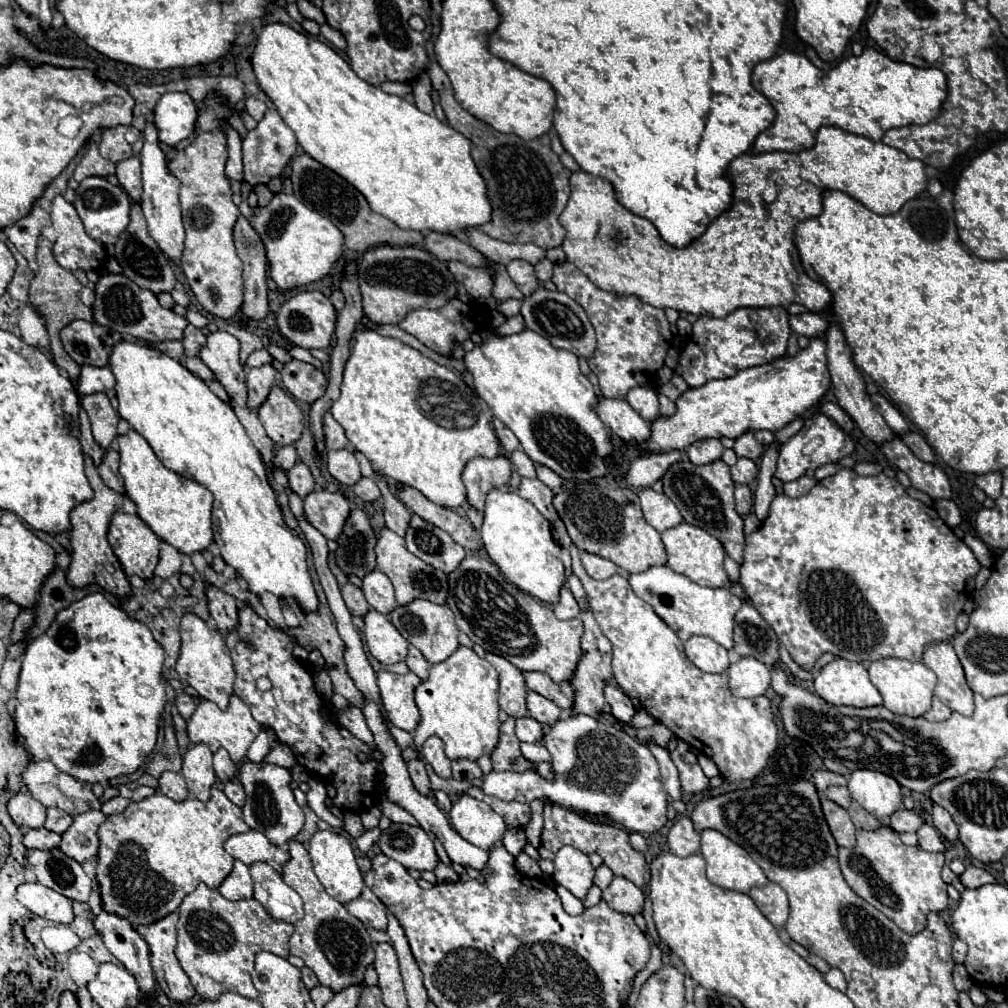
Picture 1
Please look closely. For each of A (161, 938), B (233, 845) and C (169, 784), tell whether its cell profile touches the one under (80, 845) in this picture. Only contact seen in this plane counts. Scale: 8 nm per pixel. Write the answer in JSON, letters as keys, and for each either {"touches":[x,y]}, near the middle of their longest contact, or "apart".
{"A":"apart","B":"apart","C":"apart"}

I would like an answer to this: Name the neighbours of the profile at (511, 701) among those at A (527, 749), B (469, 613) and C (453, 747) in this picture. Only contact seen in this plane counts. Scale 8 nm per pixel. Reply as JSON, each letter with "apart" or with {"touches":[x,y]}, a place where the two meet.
{"A":"apart","B":{"touches":[507,660]},"C":{"touches":[498,681]}}

